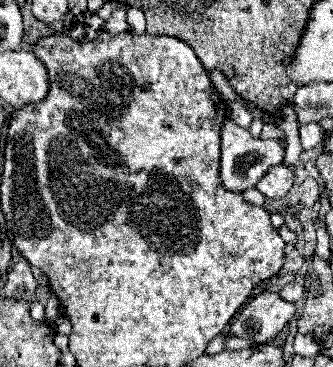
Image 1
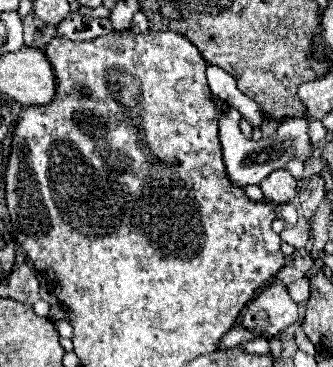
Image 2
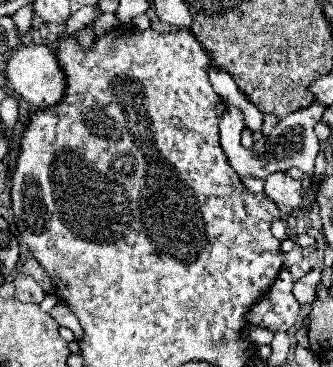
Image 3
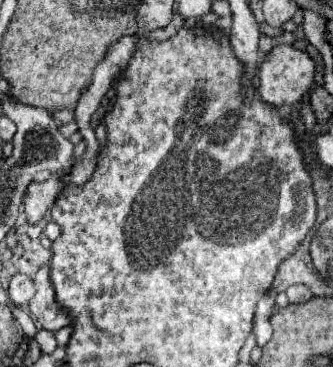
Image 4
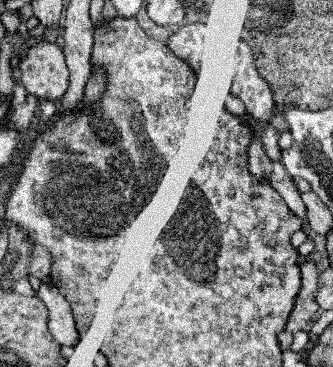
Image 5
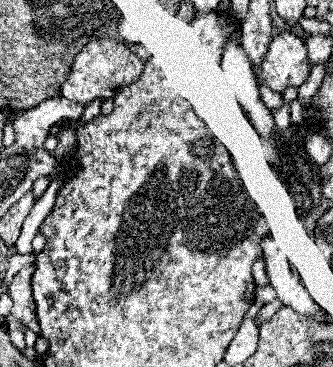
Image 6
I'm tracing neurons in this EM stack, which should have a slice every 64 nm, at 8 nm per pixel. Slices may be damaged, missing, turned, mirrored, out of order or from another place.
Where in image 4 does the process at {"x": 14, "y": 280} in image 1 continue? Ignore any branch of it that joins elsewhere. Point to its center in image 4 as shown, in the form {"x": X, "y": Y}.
{"x": 300, "y": 293}

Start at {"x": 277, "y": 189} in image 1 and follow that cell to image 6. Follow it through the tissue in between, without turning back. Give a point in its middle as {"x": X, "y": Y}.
{"x": 7, "y": 228}

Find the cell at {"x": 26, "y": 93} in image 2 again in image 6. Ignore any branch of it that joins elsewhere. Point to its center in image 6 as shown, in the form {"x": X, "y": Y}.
{"x": 286, "y": 62}

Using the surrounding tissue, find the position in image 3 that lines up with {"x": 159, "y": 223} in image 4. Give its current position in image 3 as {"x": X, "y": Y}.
{"x": 173, "y": 223}

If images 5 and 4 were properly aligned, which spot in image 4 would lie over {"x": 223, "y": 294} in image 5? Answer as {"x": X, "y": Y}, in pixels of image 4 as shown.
{"x": 119, "y": 290}

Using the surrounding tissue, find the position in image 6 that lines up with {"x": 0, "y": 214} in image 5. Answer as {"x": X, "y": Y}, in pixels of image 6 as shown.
{"x": 325, "y": 214}

